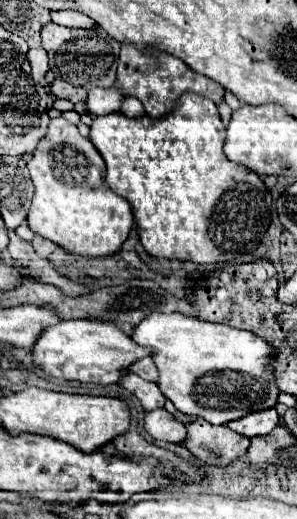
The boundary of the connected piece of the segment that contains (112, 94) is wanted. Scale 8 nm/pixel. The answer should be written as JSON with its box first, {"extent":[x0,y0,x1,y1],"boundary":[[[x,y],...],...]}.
{"extent":[86,85,126,115],"boundary":[[[112,85],[112,87],[108,87],[108,89],[94,87],[94,89],[90,89],[90,93],[88,93],[86,105],[88,105],[88,111],[90,111],[92,115],[108,115],[108,113],[120,111],[124,99],[126,99],[126,97],[122,95],[122,91],[120,91],[116,85]]]}

